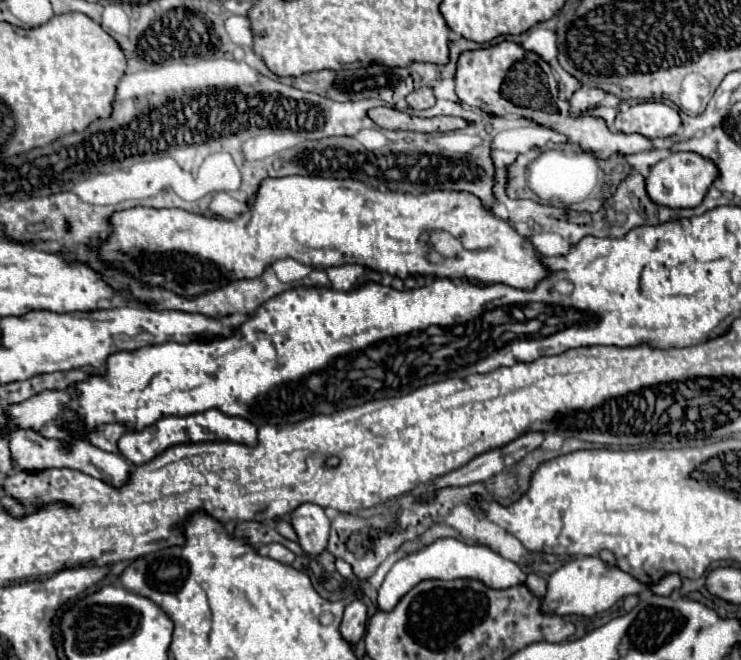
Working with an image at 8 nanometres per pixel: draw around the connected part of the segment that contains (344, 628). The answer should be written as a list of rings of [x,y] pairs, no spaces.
[[[353,600],[349,606],[345,606],[339,632],[349,644],[357,644],[365,634],[365,626],[367,626],[367,606],[361,600]]]

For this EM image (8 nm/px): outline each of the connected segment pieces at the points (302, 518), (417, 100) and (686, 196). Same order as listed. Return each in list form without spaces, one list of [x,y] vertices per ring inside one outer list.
[[[301,504],[291,512],[289,522],[299,538],[299,544],[311,556],[319,556],[327,548],[329,518],[317,504]]]
[[[419,88],[415,92],[411,92],[407,96],[407,104],[415,110],[423,110],[423,108],[431,108],[435,106],[435,96],[433,96],[433,90],[431,88]]]
[[[675,152],[675,154],[669,154],[665,160],[659,160],[655,166],[651,166],[649,176],[645,178],[645,188],[649,198],[659,206],[695,208],[705,198],[715,176],[717,176],[715,164],[705,160],[703,156],[695,152]]]

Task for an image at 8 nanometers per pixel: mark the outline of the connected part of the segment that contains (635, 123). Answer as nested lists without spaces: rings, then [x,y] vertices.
[[[643,102],[635,106],[625,106],[615,118],[615,130],[625,134],[637,132],[651,140],[675,136],[679,126],[679,112],[663,102]]]

